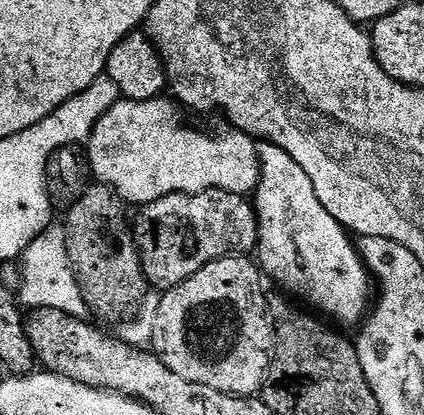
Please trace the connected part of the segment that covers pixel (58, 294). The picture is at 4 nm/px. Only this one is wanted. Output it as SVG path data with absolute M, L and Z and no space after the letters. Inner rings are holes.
M53 223L24 252L20 268L18 299L25 309L61 308L66 314L81 318L89 315L89 308L83 301L82 290L71 270L70 258L66 250L65 225Z

